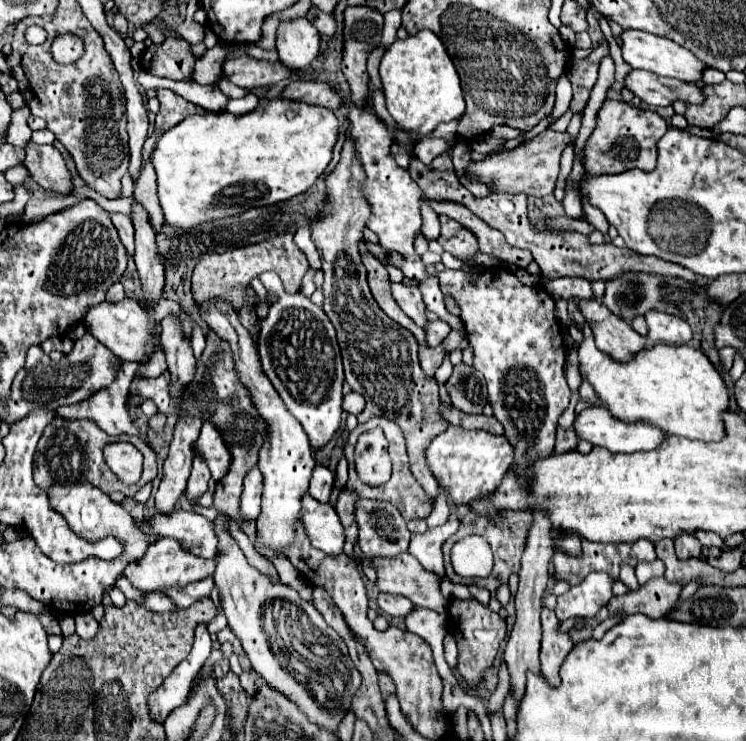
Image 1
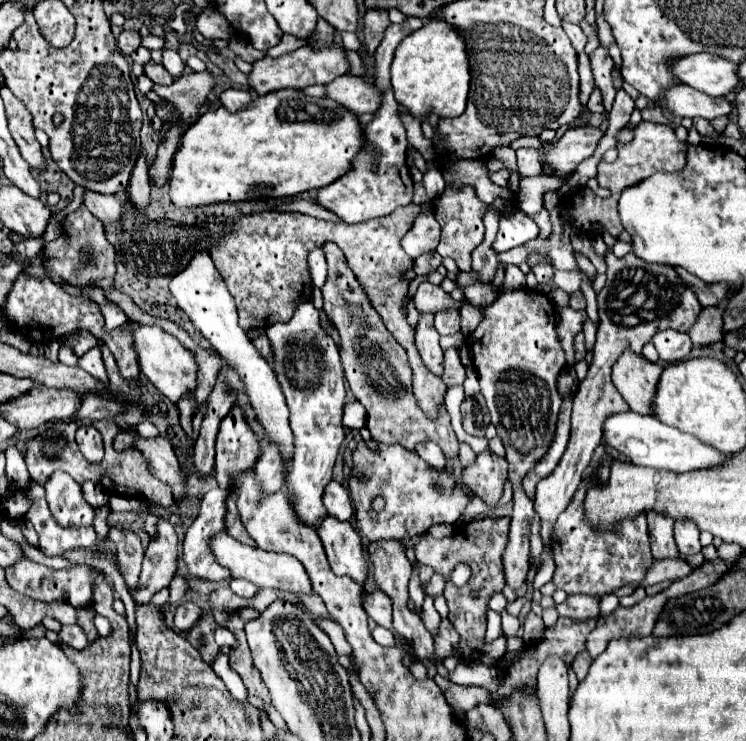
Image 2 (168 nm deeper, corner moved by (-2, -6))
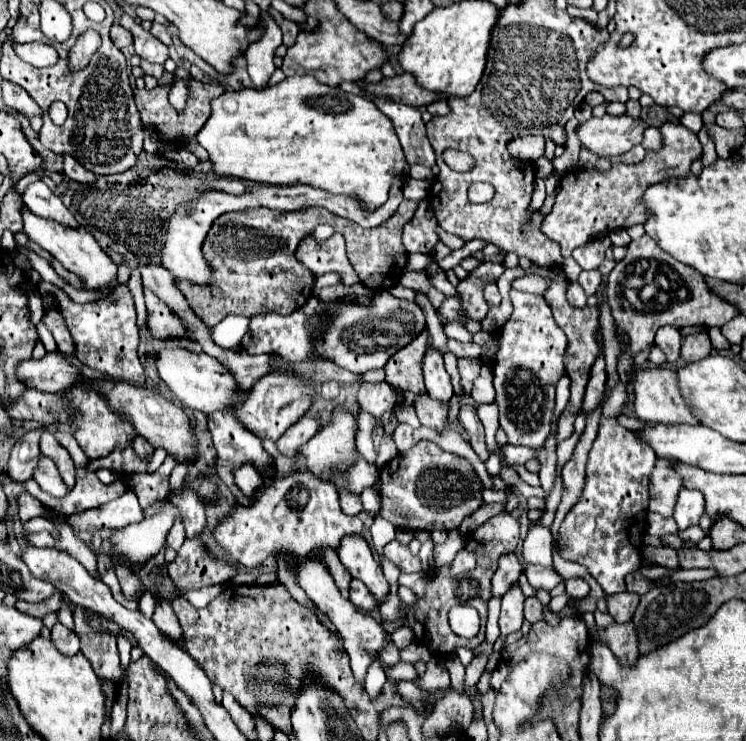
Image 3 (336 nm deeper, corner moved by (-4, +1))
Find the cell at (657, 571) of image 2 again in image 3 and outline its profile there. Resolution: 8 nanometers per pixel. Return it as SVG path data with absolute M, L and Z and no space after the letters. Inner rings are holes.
M524 565L524 575L528 577L528 581L534 589L548 589L550 591L562 581L562 577L554 569L546 569L540 565Z

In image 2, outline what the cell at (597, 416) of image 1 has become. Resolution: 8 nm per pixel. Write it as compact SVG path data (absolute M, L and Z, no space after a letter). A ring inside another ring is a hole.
M636 412L614 414L604 422L602 428L602 444L614 448L622 456L626 456L636 466L650 466L650 468L664 468L672 472L688 472L706 466L718 466L724 460L724 454L716 448L700 442L698 438L680 432L672 426L662 424L654 416L640 416Z

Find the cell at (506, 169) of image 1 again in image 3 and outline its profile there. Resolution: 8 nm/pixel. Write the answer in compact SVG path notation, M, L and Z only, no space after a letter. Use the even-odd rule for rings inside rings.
M604 115L600 119L590 117L578 127L578 137L582 145L586 145L598 157L616 157L630 151L634 145L640 145L646 127L648 123L642 119L632 119L630 115Z

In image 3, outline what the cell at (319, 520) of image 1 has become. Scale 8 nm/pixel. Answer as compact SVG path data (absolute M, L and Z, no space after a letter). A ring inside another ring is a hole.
M356 535L344 537L338 549L338 557L348 569L348 573L360 579L370 589L370 593L378 597L378 605L382 605L390 593L390 583L382 575L382 567L374 559L372 549L364 541L364 537L356 537Z

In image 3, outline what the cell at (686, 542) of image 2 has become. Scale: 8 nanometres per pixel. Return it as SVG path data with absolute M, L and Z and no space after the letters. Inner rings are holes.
M680 489L678 503L674 507L674 521L678 529L686 529L690 525L698 525L698 519L704 515L704 497L696 489Z

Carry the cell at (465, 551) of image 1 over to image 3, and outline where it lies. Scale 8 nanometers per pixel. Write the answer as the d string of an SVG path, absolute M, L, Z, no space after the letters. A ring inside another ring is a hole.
M462 549L458 551L454 563L452 563L452 575L460 575L460 573L466 573L470 569L474 569L476 565L476 557L474 557L474 551L470 549Z

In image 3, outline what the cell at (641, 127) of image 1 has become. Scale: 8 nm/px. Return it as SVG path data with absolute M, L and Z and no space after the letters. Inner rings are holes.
M664 123L660 131L664 135L662 151L648 153L638 165L614 163L608 171L576 169L560 179L554 207L546 215L546 221L542 221L542 233L560 245L562 257L570 257L576 247L584 245L594 235L646 223L646 205L642 205L642 193L658 181L668 181L670 177L688 177L692 161L702 155L698 135L680 123Z

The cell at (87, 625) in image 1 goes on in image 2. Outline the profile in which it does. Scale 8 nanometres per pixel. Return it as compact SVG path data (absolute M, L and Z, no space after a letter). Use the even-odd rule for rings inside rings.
M64 626L62 632L58 632L60 636L60 642L66 642L70 644L72 648L84 648L88 644L88 638L86 638L86 632L80 628L80 626Z

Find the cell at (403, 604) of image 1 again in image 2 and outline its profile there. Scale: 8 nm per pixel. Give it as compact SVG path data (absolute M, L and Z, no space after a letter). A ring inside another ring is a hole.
M380 590L364 594L364 610L376 624L392 630L392 598L388 594Z

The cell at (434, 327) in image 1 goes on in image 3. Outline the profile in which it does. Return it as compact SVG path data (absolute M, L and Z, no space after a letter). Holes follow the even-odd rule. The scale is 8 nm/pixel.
M450 323L450 325L446 325L446 329L444 329L450 337L456 337L456 339L460 339L460 341L464 341L464 343L468 343L468 341L472 341L472 333L468 333L462 325L458 325L458 323Z

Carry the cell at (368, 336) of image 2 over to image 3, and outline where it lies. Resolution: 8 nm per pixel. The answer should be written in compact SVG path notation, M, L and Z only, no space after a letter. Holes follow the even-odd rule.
M334 233L326 241L318 241L314 235L306 235L296 249L296 257L314 275L336 271L342 275L342 285L360 283L354 267L346 257L345 240L339 233Z

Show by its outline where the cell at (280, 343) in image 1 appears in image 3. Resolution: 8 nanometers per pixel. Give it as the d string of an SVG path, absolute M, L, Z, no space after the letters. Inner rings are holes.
M292 473L270 485L256 505L234 507L232 515L216 527L214 537L234 563L244 569L254 569L268 555L276 555L278 551L294 555L308 555L308 551L316 547L330 547L336 551L342 537L350 533L362 535L362 521L342 513L338 489L328 481L310 477L310 473Z

